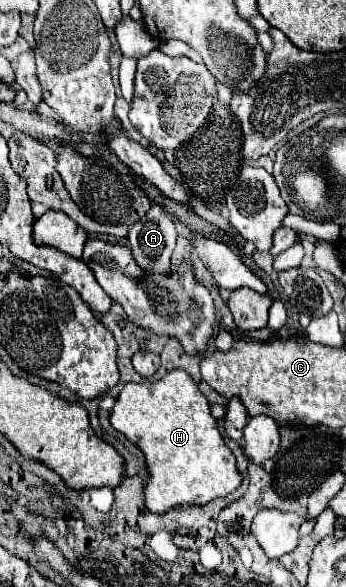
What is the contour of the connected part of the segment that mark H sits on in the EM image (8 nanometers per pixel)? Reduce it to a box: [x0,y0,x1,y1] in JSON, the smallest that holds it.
[110,370,242,514]

